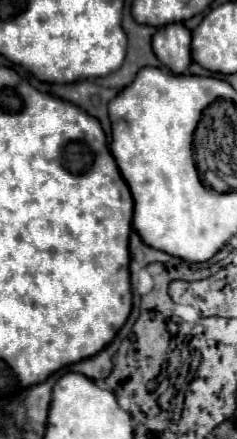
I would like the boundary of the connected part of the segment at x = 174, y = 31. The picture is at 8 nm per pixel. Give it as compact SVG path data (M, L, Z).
M168 24L152 36L156 58L174 74L184 74L190 66L190 30L184 24Z

